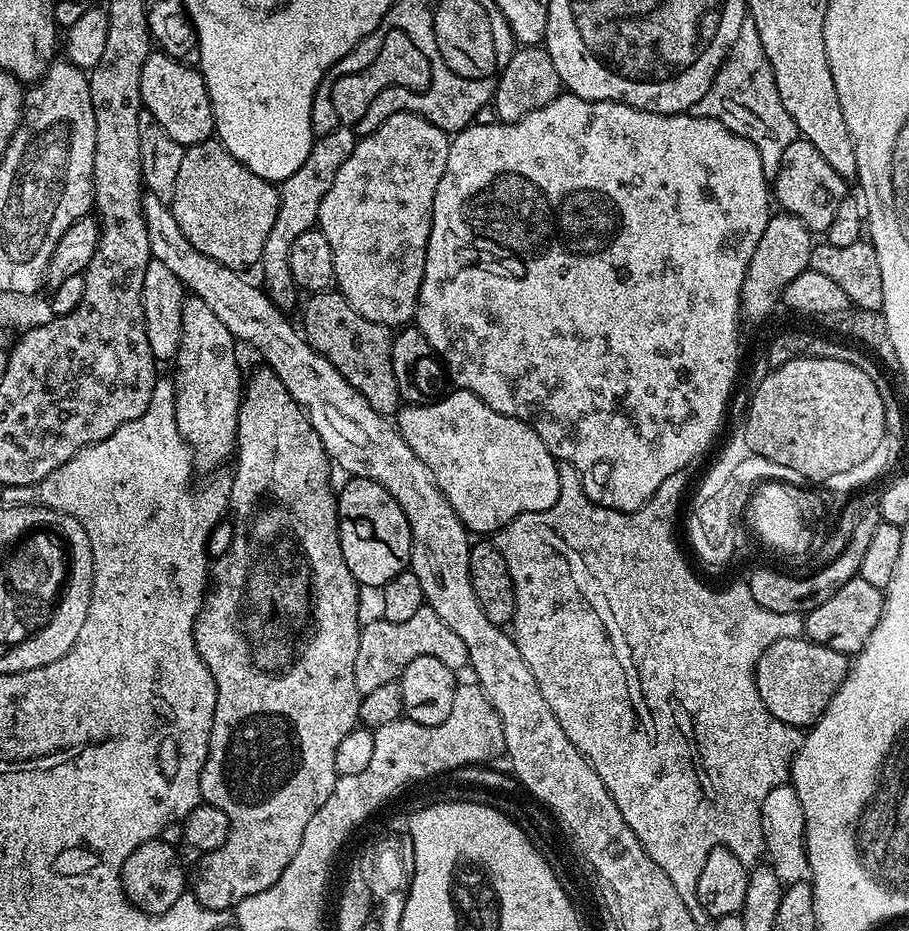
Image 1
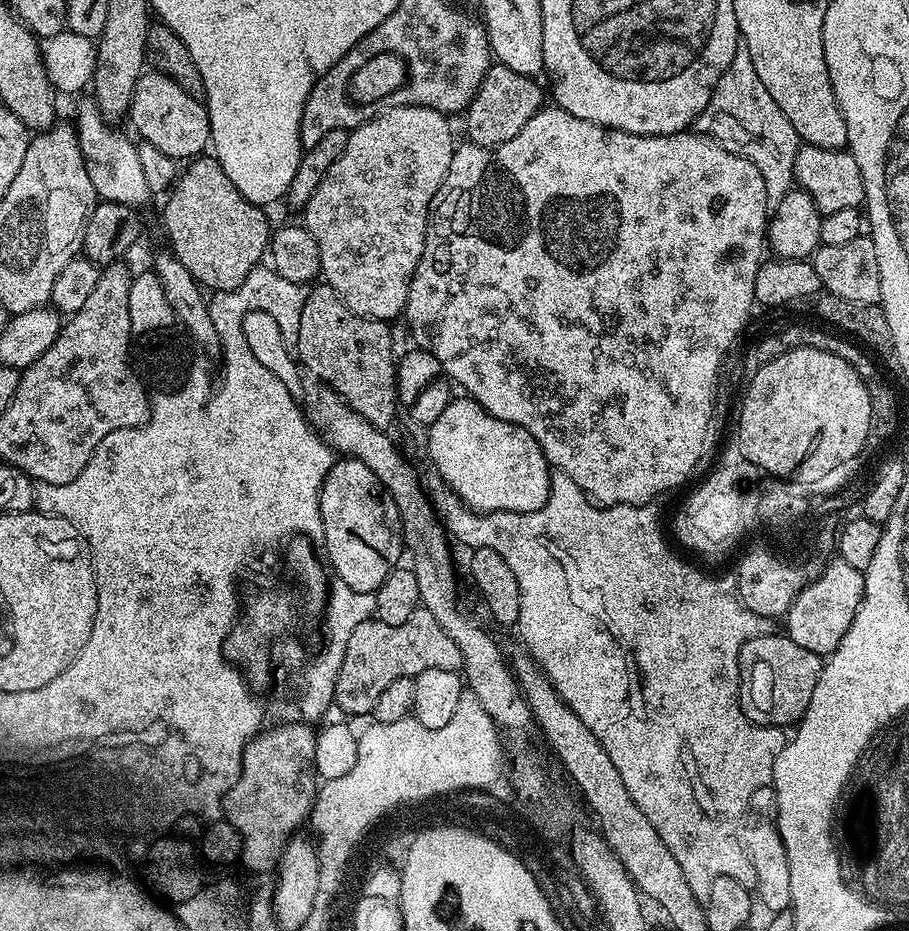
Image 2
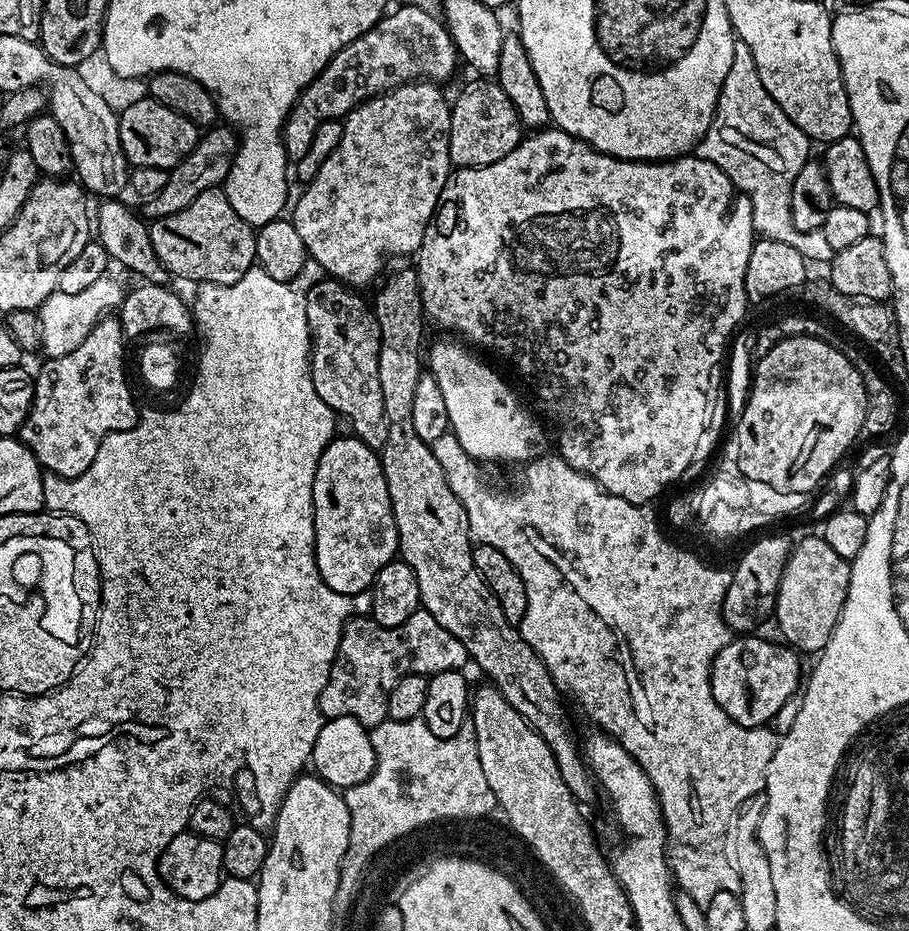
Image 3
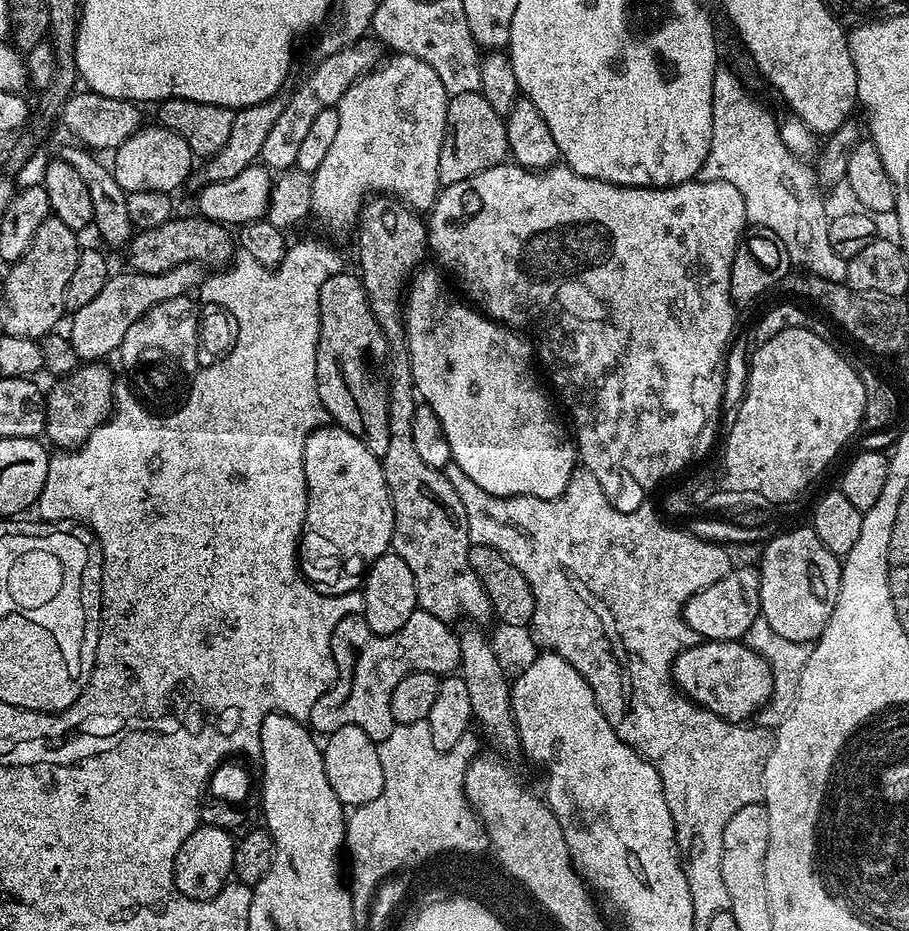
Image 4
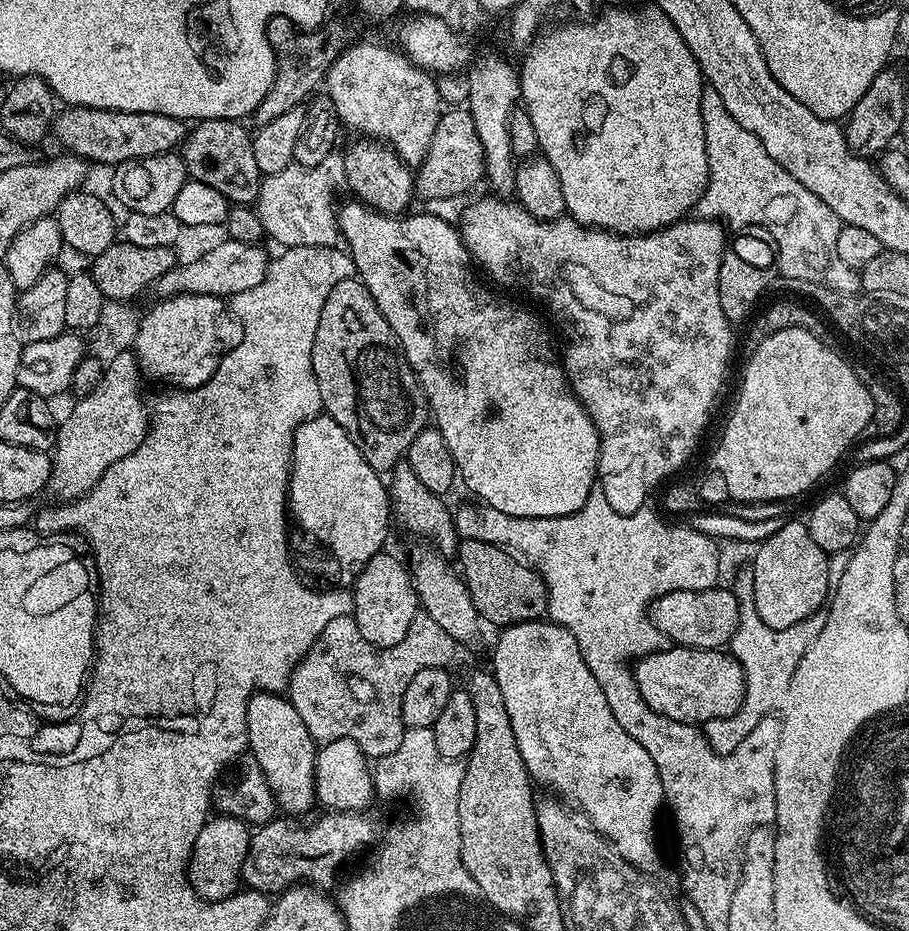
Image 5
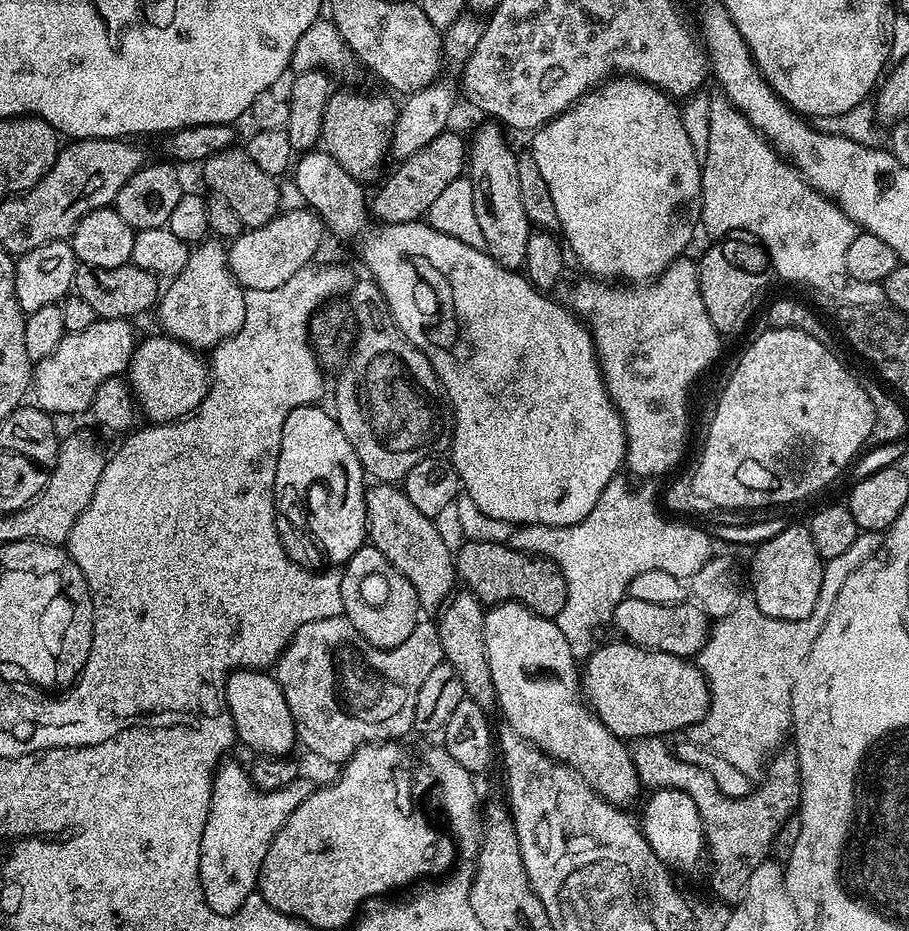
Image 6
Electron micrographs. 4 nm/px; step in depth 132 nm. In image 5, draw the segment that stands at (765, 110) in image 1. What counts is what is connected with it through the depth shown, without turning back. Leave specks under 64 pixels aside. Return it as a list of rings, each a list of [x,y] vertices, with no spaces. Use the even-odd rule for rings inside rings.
[[[704,87],[702,90],[702,102],[700,103],[700,113],[702,114],[702,130],[706,134],[706,150],[708,151],[708,185],[702,194],[698,205],[698,212],[701,217],[723,222],[725,225],[733,224],[733,229],[739,230],[749,226],[765,228],[772,235],[772,241],[776,244],[776,262],[779,275],[786,278],[798,278],[798,280],[807,280],[816,284],[824,285],[840,291],[842,293],[849,291],[861,291],[859,271],[852,267],[847,267],[838,258],[838,234],[841,230],[840,219],[802,182],[798,182],[770,154],[766,154],[766,146],[750,134],[722,106],[722,98],[718,98],[718,90],[710,87]]]

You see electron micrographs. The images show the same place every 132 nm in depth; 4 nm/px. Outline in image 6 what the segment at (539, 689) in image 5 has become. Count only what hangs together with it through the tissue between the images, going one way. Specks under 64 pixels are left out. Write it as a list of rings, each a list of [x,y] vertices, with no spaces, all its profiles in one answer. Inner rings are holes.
[[[498,604],[489,607],[484,614],[484,633],[486,634],[486,658],[490,658],[490,674],[494,682],[494,690],[496,691],[496,703],[499,712],[504,714],[504,722],[514,729],[523,740],[529,740],[535,748],[541,748],[548,756],[553,756],[560,764],[569,764],[578,775],[586,781],[592,789],[602,797],[603,800],[609,800],[610,803],[617,806],[629,806],[636,800],[636,795],[642,791],[642,785],[636,767],[632,761],[632,754],[629,745],[620,737],[615,736],[610,730],[606,730],[606,726],[596,716],[595,712],[591,711],[582,695],[582,672],[578,667],[576,655],[570,650],[570,642],[566,642],[566,638],[562,634],[562,630],[557,626],[555,620],[548,620],[544,616],[539,616],[530,611],[526,606],[521,604]]]

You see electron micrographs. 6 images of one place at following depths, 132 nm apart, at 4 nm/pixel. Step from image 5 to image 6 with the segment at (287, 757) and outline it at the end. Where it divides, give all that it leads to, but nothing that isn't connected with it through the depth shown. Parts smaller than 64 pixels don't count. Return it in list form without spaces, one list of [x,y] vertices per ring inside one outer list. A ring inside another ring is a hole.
[[[238,668],[228,676],[224,693],[236,727],[236,739],[241,745],[244,743],[246,747],[253,748],[260,756],[283,757],[291,753],[288,751],[292,747],[297,747],[294,718],[275,675],[254,668]]]

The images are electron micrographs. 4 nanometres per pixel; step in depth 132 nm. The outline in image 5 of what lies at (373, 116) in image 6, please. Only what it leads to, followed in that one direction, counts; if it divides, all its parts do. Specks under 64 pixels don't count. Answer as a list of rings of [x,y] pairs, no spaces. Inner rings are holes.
[[[356,138],[348,149],[343,149],[345,160],[345,174],[347,178],[347,191],[352,191],[351,195],[359,200],[367,208],[374,208],[385,216],[399,216],[407,213],[408,208],[414,201],[414,172],[409,165],[404,163],[404,159],[393,150],[391,146],[382,140],[373,140],[371,138]]]

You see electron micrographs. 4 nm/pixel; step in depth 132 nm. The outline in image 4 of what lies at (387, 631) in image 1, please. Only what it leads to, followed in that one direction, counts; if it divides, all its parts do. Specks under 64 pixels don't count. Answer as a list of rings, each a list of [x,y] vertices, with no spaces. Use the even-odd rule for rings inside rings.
[[[417,610],[406,618],[406,626],[389,636],[379,636],[370,630],[363,615],[347,616],[334,626],[332,657],[336,663],[336,678],[327,692],[321,694],[310,710],[307,723],[316,734],[331,734],[342,726],[358,726],[377,742],[389,737],[393,728],[390,714],[390,694],[394,686],[415,672],[452,674],[460,666],[460,637],[434,614]]]

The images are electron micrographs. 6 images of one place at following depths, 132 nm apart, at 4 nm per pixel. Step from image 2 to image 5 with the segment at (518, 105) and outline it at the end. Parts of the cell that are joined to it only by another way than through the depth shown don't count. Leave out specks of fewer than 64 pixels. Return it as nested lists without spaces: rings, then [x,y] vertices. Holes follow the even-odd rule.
[[[452,106],[441,111],[438,126],[434,126],[434,138],[426,158],[415,169],[414,192],[428,200],[452,200],[468,192],[476,183],[485,179],[482,142],[478,142],[478,130],[474,130],[474,118],[467,107]]]

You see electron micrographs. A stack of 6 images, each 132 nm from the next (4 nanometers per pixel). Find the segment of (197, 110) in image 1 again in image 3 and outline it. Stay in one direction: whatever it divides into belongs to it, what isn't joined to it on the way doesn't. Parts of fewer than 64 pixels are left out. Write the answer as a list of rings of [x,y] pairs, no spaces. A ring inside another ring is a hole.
[[[151,98],[143,99],[126,105],[124,112],[122,108],[119,113],[120,141],[124,157],[132,168],[154,166],[171,170],[196,149],[196,143],[202,135],[201,129],[190,122],[190,118],[178,114],[178,110],[170,110],[170,106]]]

